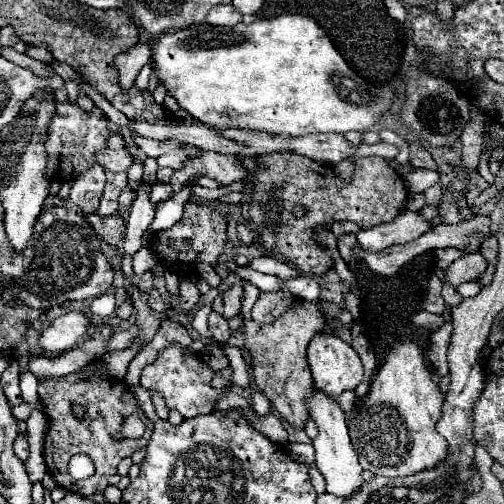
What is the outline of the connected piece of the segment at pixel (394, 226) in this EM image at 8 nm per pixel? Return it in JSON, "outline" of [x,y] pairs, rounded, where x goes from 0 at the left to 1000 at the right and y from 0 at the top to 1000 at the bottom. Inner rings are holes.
{"outline":[[[796,421],[780,440],[716,456],[708,464],[712,492],[724,500],[756,500],[780,484],[823,476],[855,452],[855,440],[839,437],[827,421]]]}

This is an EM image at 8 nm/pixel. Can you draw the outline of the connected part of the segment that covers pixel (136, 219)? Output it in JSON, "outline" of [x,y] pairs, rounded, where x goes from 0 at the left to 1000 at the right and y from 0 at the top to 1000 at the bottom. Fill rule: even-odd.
{"outline":[[[284,361],[272,373],[272,393],[264,401],[264,413],[260,413],[260,425],[252,437],[248,504],[244,504],[244,528],[240,528],[240,540],[252,556],[264,552],[260,512],[280,492],[280,464],[292,456],[292,448],[304,440],[304,429],[308,429],[308,409],[296,401],[296,385],[300,385],[300,365]]]}

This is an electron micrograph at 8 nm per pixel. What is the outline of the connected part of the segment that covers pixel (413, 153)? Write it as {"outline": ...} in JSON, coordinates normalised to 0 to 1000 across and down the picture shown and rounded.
{"outline":[[[815,282],[815,286],[812,286],[812,310],[815,310],[815,329],[819,329],[819,333],[851,333],[851,337],[867,337],[863,317],[859,317],[855,306],[839,294],[835,282]]]}

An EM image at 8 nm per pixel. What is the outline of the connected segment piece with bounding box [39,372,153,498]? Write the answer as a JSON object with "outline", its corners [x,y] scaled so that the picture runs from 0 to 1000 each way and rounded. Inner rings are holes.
{"outline":[[[153,738],[153,742],[125,746],[113,758],[81,758],[77,762],[77,790],[85,794],[89,821],[101,833],[101,845],[89,861],[89,885],[85,885],[93,937],[113,952],[117,964],[145,972],[145,976],[157,976],[161,984],[177,988],[185,980],[204,976],[204,968],[216,960],[216,944],[224,944],[232,937],[232,921],[244,909],[264,905],[272,893],[292,885],[300,857],[304,857],[304,837],[272,806],[272,794],[264,790],[264,782],[252,766],[244,766],[232,754],[212,754],[208,746],[188,750],[185,738],[177,738],[173,746],[177,750],[161,750],[161,738]],[[141,802],[165,806],[169,821],[149,825],[141,813]],[[256,821],[272,821],[280,829],[280,837],[288,841],[288,861],[272,873],[264,873],[264,869],[224,873],[220,861],[240,857],[244,837]],[[149,901],[173,901],[188,917],[188,940],[181,948],[153,956],[133,940],[135,919],[141,905],[149,905]]]}

